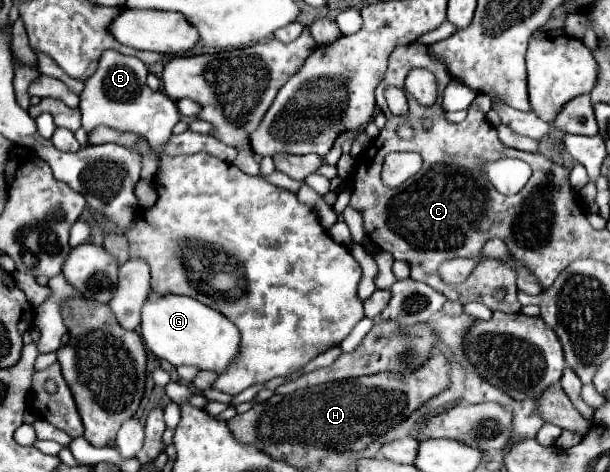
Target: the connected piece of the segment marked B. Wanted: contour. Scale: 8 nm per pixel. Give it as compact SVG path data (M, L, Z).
M113 50L105 52L95 74L85 80L85 90L81 92L79 110L83 114L83 130L91 132L95 126L111 126L115 130L135 132L147 138L149 148L155 154L161 154L169 142L169 136L173 134L173 126L179 122L179 110L175 100L163 92L153 92L145 84L145 78L147 66L141 60Z

